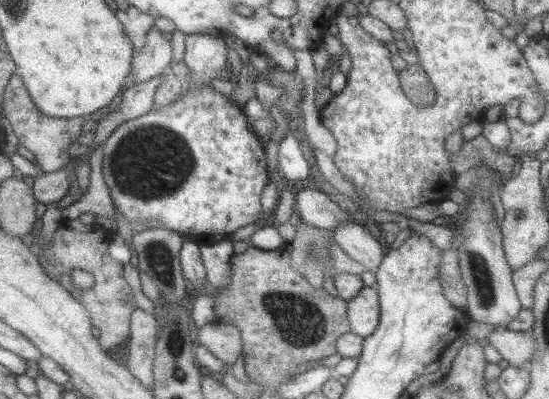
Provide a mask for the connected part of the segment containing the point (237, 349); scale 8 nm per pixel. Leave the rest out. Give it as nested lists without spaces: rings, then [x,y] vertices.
[[[216,320],[203,325],[195,332],[197,344],[203,345],[223,365],[234,364],[242,352],[242,338],[239,329],[230,323]]]

